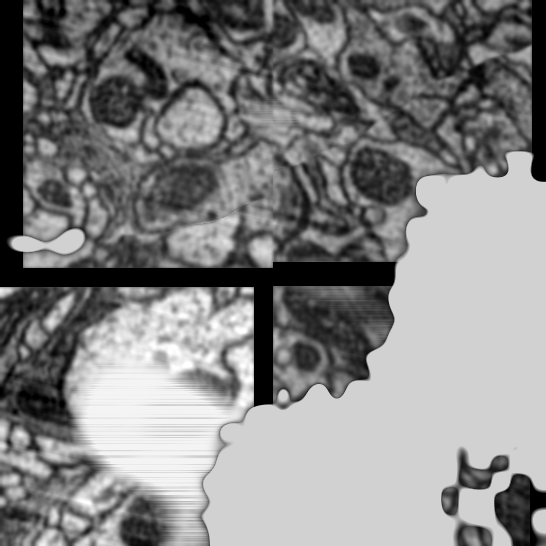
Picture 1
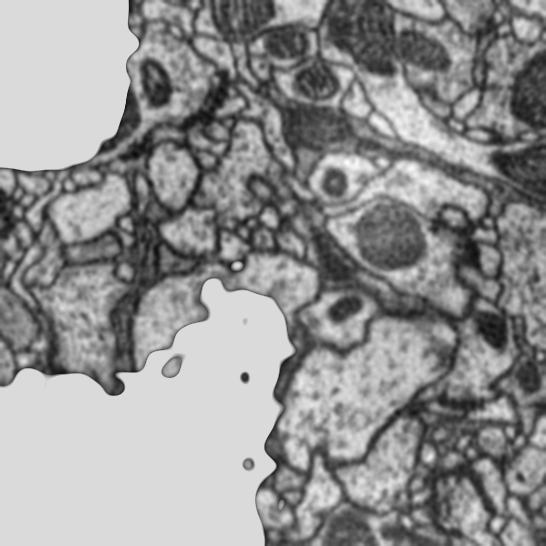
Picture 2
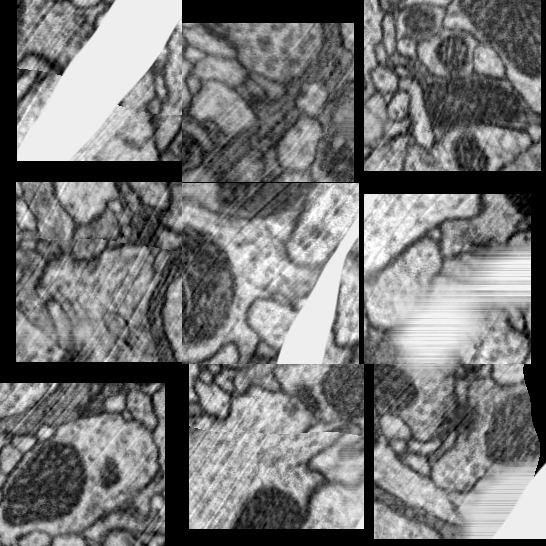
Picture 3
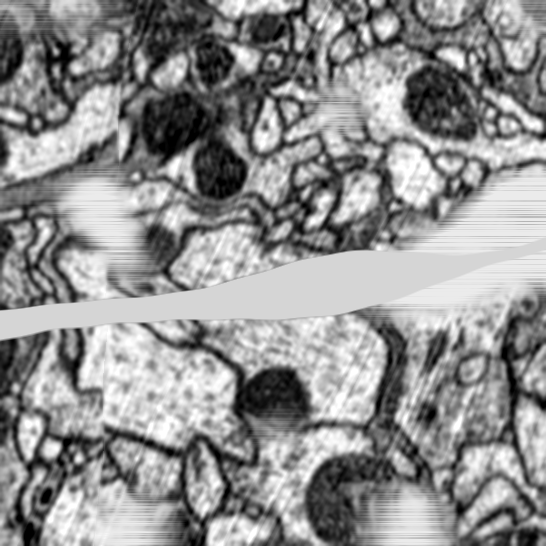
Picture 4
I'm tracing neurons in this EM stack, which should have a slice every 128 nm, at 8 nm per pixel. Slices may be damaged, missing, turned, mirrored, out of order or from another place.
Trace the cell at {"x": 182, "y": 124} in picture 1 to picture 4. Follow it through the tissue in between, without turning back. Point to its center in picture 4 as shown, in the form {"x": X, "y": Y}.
{"x": 359, "y": 189}

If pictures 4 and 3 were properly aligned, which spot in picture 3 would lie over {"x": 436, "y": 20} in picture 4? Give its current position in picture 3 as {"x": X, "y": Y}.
{"x": 59, "y": 406}

